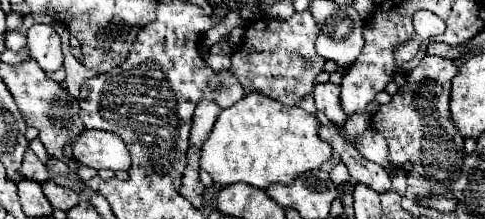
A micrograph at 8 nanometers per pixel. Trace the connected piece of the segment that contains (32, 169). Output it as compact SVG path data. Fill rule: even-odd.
M27 150L25 160L21 164L21 168L17 170L19 178L27 178L27 180L35 180L39 184L43 184L47 180L47 168L43 166L43 162L35 156L33 150Z

